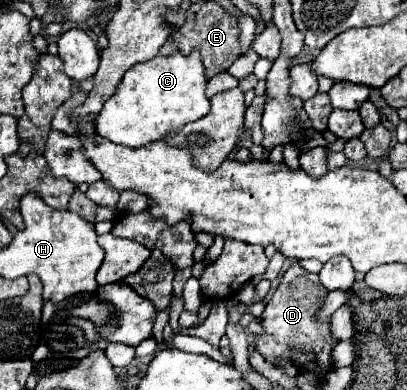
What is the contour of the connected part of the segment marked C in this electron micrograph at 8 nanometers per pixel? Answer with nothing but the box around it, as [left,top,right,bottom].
[95,50,209,148]

